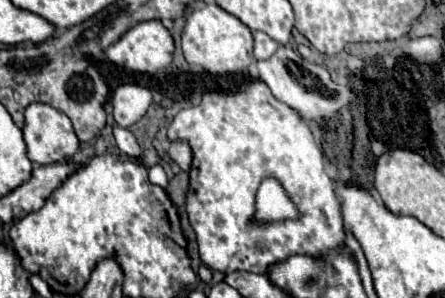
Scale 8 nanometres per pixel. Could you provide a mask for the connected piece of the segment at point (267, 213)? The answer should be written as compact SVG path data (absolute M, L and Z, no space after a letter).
M266 177L256 191L256 213L252 221L268 225L286 219L300 219L296 203L288 197L282 183L276 177Z

